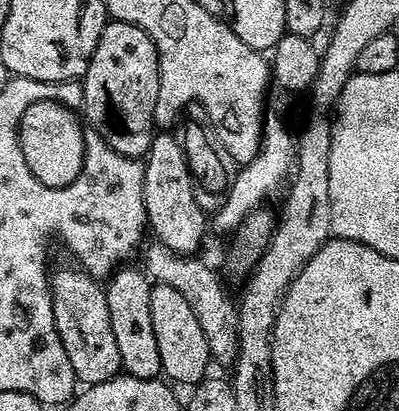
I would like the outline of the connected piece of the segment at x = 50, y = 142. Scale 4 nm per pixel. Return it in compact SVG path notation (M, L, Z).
M34 99L30 105L26 105L26 113L22 113L16 130L18 145L24 158L23 163L29 167L30 173L34 173L34 177L38 177L38 181L42 181L42 185L65 187L80 176L84 168L86 138L86 131L83 130L81 116L73 108L58 101Z

